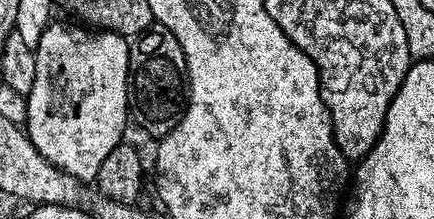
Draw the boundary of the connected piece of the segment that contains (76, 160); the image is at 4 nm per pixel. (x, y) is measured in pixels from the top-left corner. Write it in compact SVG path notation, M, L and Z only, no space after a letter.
M50 24L46 26L45 31L39 36L39 40L35 43L35 84L31 88L31 92L27 95L27 120L23 123L23 129L28 134L31 144L35 144L35 148L46 160L55 168L59 168L64 174L70 174L72 178L78 178L79 181L86 184L92 183L97 177L99 168L103 168L103 160L107 160L107 156L111 156L111 152L116 146L122 145L125 134L125 121L129 118L129 85L131 79L129 76L129 59L131 57L131 46L122 35L112 34L109 30L98 30L96 28L86 28L81 24L73 24L77 26L56 26Z

